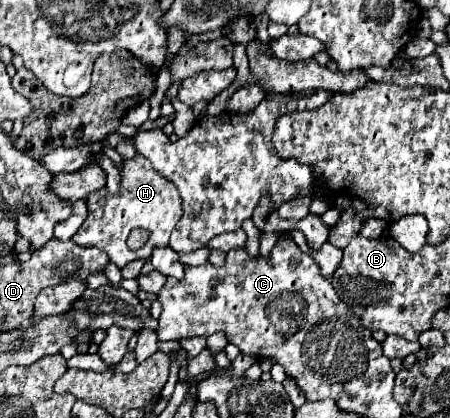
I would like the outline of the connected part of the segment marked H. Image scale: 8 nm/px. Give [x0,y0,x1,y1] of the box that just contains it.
[72,155,182,267]

